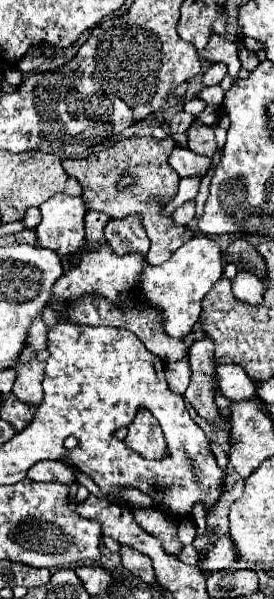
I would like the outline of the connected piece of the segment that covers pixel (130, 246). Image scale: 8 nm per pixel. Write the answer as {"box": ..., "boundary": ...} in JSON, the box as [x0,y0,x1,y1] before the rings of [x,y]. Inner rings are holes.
{"box":[104,214,150,256],"boundary":[[[138,214],[110,220],[106,224],[104,234],[118,256],[124,256],[130,252],[140,252],[142,256],[146,256],[150,248],[150,240],[146,236],[146,230],[142,228],[142,218]]]}

